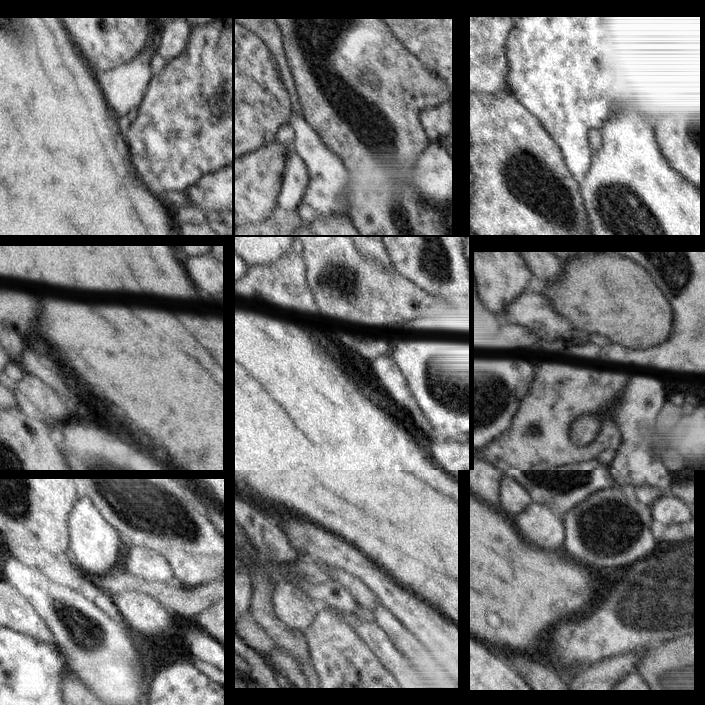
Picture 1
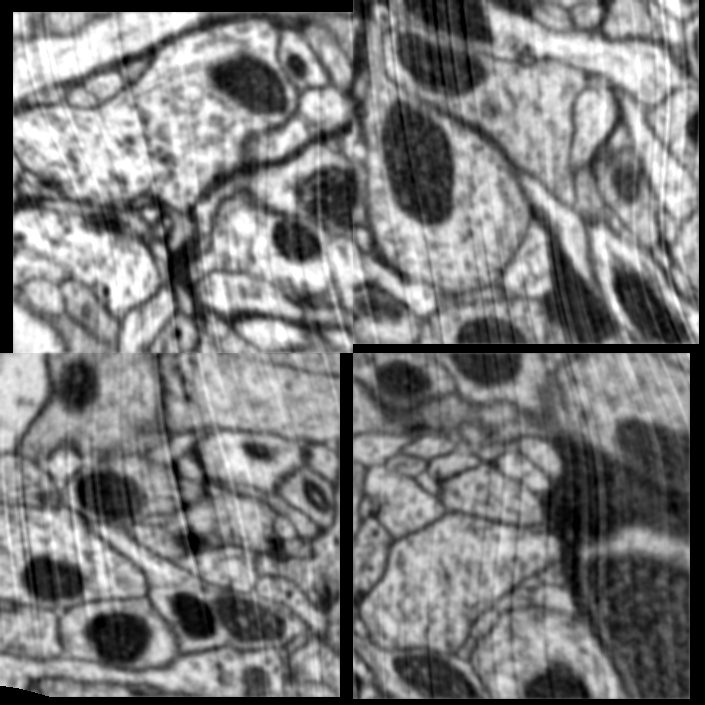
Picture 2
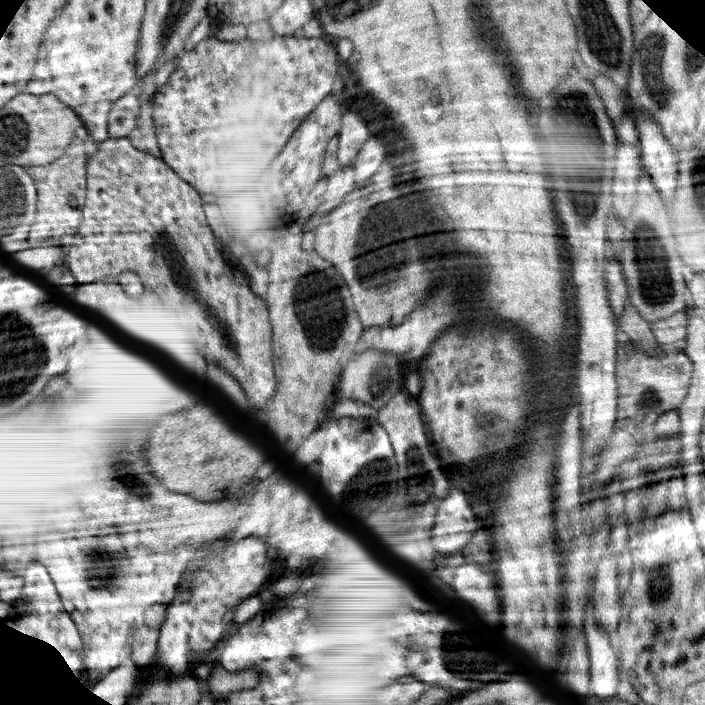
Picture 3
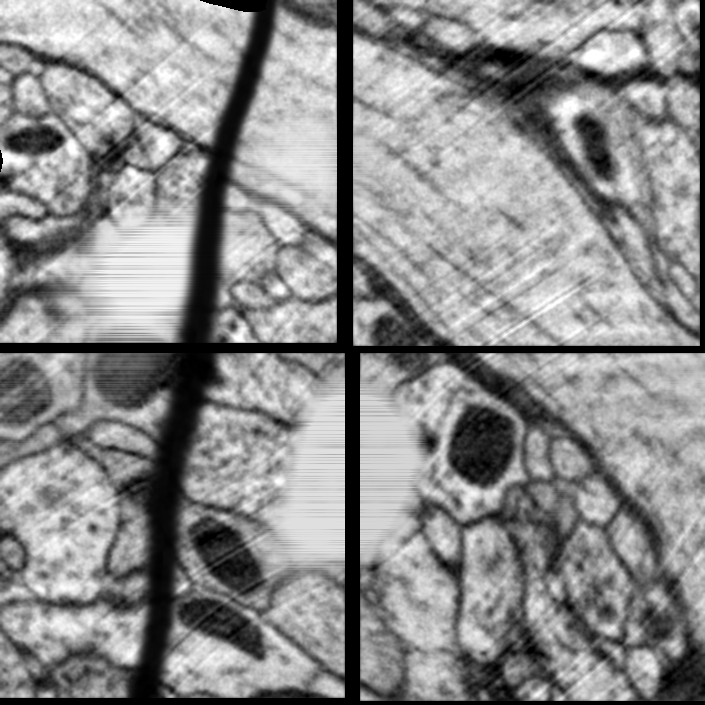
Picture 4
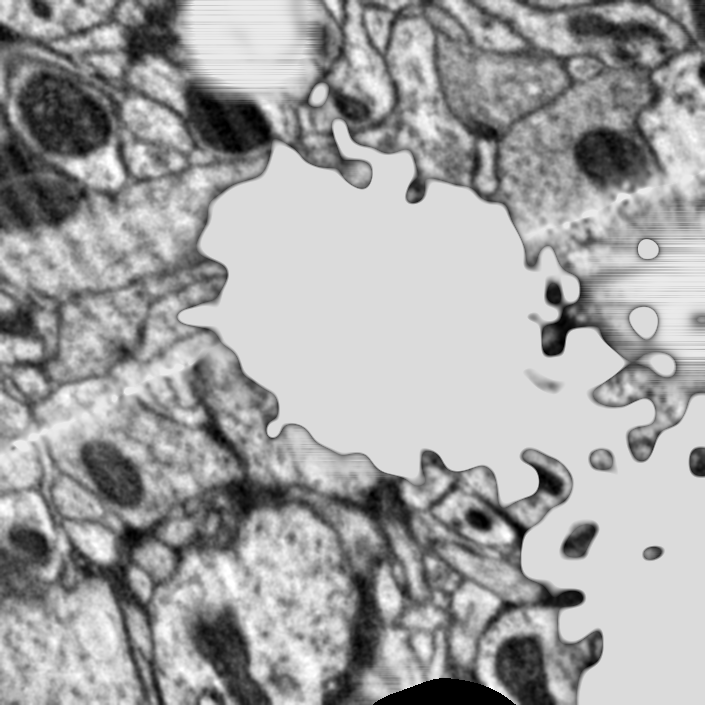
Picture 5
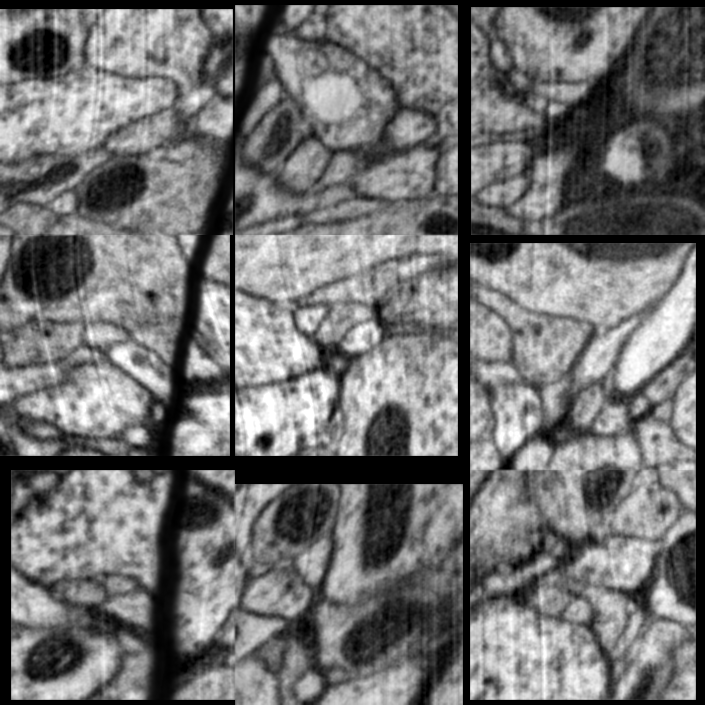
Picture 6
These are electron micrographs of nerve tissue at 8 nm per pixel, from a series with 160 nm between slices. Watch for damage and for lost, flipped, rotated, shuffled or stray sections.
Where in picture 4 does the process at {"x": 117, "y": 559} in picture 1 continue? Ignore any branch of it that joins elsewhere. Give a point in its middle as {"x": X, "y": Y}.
{"x": 613, "y": 56}

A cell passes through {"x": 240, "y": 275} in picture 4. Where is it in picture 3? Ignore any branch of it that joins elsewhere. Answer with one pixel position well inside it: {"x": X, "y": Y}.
{"x": 340, "y": 183}

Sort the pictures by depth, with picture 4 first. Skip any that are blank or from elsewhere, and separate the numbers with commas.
4, 1, 3, 2, 6, 5

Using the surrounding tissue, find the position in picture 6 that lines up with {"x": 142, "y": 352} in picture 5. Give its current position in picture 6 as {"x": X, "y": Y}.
{"x": 525, "y": 377}

